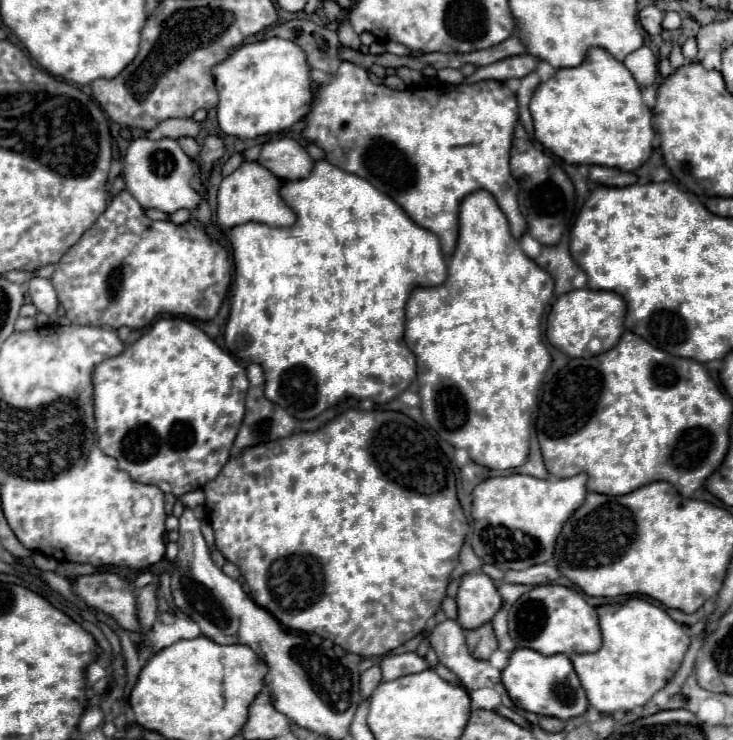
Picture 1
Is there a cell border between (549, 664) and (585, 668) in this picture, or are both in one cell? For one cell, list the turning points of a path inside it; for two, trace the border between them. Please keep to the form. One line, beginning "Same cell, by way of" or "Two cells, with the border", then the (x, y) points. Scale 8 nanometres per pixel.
Two cells, with the border (569, 656), (576, 670), (576, 675), (586, 692), (589, 707)

